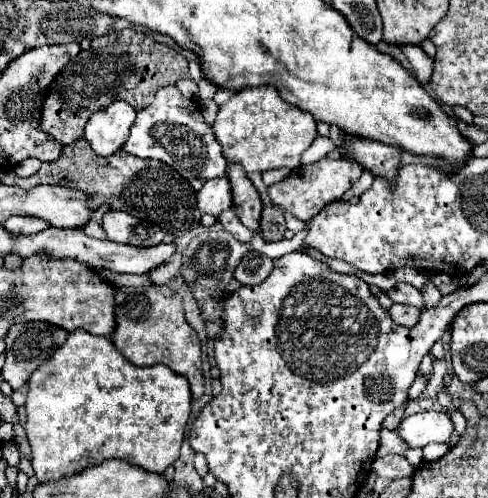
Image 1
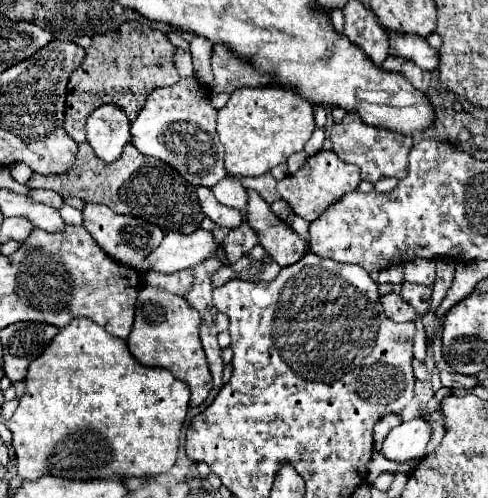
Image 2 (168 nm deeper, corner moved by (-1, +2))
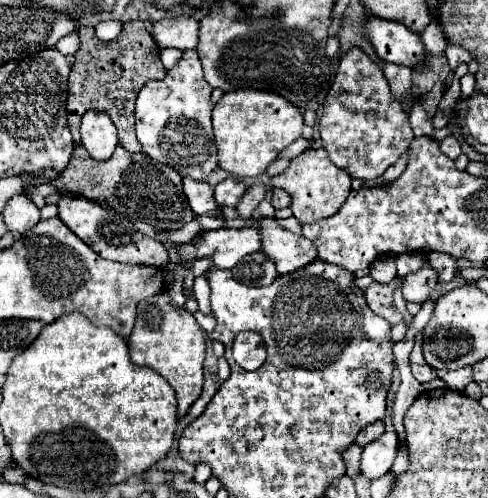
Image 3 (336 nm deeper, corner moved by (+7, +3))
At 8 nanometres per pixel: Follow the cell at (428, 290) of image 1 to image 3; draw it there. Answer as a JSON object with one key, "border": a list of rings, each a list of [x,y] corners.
{"border":[[[400,254],[396,258],[396,264],[398,264],[398,278],[404,278],[404,276],[428,266],[428,258],[422,254]]]}

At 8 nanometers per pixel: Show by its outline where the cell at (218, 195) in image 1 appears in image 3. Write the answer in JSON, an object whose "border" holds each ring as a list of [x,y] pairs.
{"border":[[[226,178],[214,186],[214,198],[220,206],[236,206],[246,192],[246,184],[236,178]]]}

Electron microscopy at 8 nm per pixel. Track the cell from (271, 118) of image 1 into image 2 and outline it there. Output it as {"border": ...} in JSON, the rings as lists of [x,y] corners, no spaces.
{"border":[[[242,87],[236,89],[228,103],[218,111],[216,131],[226,149],[224,163],[234,177],[258,177],[268,173],[292,153],[304,149],[314,125],[312,105],[296,91],[284,87]]]}

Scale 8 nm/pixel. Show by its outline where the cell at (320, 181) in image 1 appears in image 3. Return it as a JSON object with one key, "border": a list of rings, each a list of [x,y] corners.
{"border":[[[310,148],[310,150],[302,152],[300,156],[290,160],[290,166],[286,168],[284,174],[274,176],[270,180],[272,188],[282,188],[290,194],[290,198],[292,198],[290,208],[302,224],[318,222],[322,218],[336,214],[336,210],[340,210],[340,206],[344,204],[344,198],[350,194],[350,182],[352,182],[350,174],[346,170],[334,166],[324,148],[318,148],[318,150]]]}

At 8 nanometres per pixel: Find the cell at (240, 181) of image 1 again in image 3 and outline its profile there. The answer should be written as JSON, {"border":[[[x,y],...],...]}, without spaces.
{"border":[[[258,218],[256,222],[262,236],[262,250],[280,274],[294,272],[318,258],[316,246],[308,238],[284,230],[276,218]]]}

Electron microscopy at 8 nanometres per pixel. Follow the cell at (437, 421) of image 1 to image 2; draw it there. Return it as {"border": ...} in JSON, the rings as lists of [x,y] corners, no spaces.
{"border":[[[416,417],[412,421],[400,423],[394,427],[382,445],[382,455],[390,461],[410,461],[410,459],[420,459],[424,455],[424,447],[430,441],[430,427],[424,419]]]}

